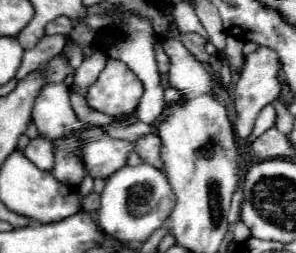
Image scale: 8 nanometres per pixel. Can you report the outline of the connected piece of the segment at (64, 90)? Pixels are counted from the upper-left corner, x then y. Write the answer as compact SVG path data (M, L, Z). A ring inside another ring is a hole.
M64 81L46 83L46 87L40 91L34 103L32 119L38 127L38 133L50 137L52 141L56 141L62 135L70 137L72 131L82 131L84 127L88 127L86 123L78 121L70 105L68 87Z

